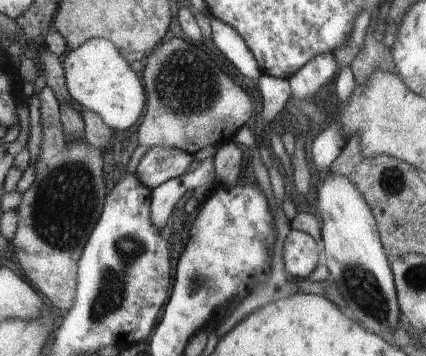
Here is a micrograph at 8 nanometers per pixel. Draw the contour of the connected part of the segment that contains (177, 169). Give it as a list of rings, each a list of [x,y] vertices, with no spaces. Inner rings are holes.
[[[155,146],[140,160],[135,173],[150,190],[171,178],[183,175],[192,164],[193,155],[170,147]]]

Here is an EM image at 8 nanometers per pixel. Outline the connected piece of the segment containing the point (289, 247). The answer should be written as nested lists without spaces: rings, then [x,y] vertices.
[[[291,229],[283,247],[285,271],[304,279],[318,266],[318,241],[308,233]]]

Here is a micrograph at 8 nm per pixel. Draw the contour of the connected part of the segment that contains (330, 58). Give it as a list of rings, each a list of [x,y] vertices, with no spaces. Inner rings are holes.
[[[333,53],[316,55],[288,79],[291,94],[300,100],[312,100],[323,86],[336,80],[339,69]]]

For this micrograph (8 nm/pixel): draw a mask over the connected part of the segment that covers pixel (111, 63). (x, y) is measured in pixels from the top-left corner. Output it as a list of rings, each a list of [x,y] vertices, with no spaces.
[[[89,38],[82,46],[72,49],[62,65],[71,97],[84,108],[97,112],[110,128],[128,130],[142,116],[146,104],[143,82],[109,40]]]

